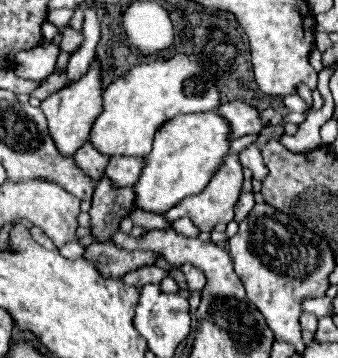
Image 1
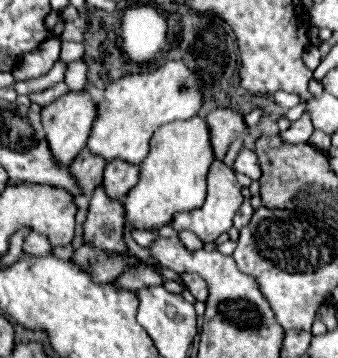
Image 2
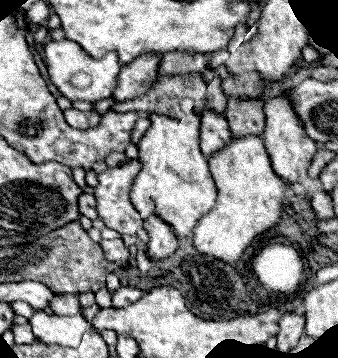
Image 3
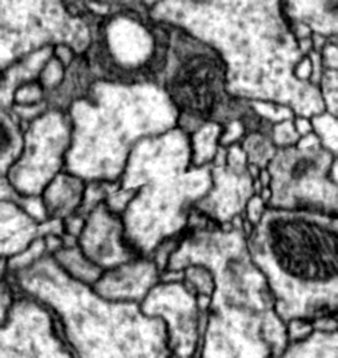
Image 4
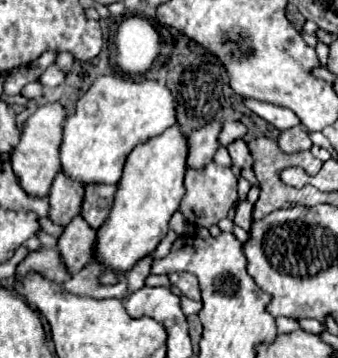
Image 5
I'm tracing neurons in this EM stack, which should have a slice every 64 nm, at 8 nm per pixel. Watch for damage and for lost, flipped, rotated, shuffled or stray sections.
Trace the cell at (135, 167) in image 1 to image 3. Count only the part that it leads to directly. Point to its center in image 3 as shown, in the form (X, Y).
(214, 131)

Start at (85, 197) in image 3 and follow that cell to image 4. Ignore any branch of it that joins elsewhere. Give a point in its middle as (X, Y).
(256, 208)

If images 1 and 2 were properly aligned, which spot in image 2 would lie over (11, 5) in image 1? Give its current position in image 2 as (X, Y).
(10, 3)

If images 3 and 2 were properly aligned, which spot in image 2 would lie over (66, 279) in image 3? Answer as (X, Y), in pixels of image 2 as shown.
(302, 161)

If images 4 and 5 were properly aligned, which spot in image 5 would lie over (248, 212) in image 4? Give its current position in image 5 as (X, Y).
(235, 219)

